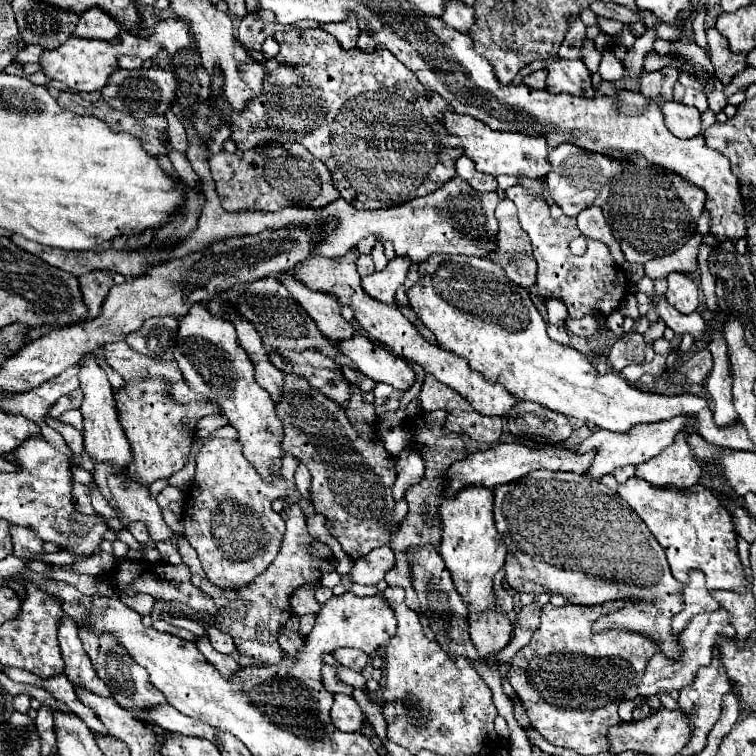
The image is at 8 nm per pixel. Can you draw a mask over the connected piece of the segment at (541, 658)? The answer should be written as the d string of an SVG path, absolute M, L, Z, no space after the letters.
M607 601L603 605L563 605L555 607L551 603L541 609L541 623L533 633L531 641L519 649L509 665L509 681L519 695L525 711L529 715L531 727L537 729L551 745L573 749L581 755L595 755L607 751L607 729L611 725L621 725L621 717L617 713L623 701L633 701L639 697L639 681L643 677L643 669L653 653L659 649L651 637L643 633L625 633L625 629L609 629L603 633L593 631L593 621L621 609L627 603L623 601Z

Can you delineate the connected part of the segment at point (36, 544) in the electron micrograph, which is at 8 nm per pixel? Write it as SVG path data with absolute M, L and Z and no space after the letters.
M11 525L11 539L13 539L13 553L19 557L31 557L35 553L43 553L43 545L31 529L23 529L21 525Z

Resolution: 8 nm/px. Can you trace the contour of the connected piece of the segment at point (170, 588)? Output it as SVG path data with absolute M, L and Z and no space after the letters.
M139 561L139 563L121 563L115 567L113 575L109 581L101 581L97 583L93 577L83 575L79 583L75 583L79 587L81 593L87 595L119 595L119 593L149 593L155 599L171 599L171 601L179 601L185 603L187 607L191 607L193 611L207 611L207 613L215 613L215 603L211 601L211 597L207 597L201 589L197 589L191 583L191 571L187 569L187 565L179 563L179 565L171 565L165 561L157 561L157 563L147 563L147 561Z

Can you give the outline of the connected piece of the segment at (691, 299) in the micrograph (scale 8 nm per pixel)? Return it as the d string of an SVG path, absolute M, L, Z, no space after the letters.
M671 273L667 277L667 301L681 313L693 313L699 305L699 287L687 273Z

